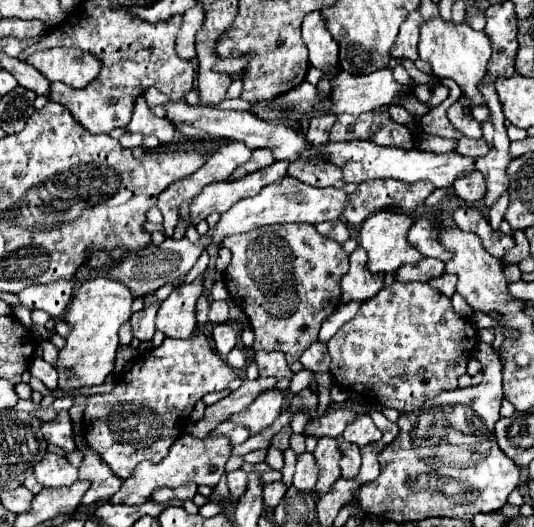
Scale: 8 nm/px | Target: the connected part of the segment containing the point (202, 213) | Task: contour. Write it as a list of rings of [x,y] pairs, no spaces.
[[[276,161],[266,169],[260,169],[256,173],[248,173],[234,181],[216,181],[202,189],[202,193],[194,199],[194,205],[190,205],[190,217],[196,225],[198,221],[206,219],[210,213],[224,213],[228,211],[236,201],[254,197],[264,189],[264,185],[272,185],[280,181],[280,177],[286,177],[290,161]]]

